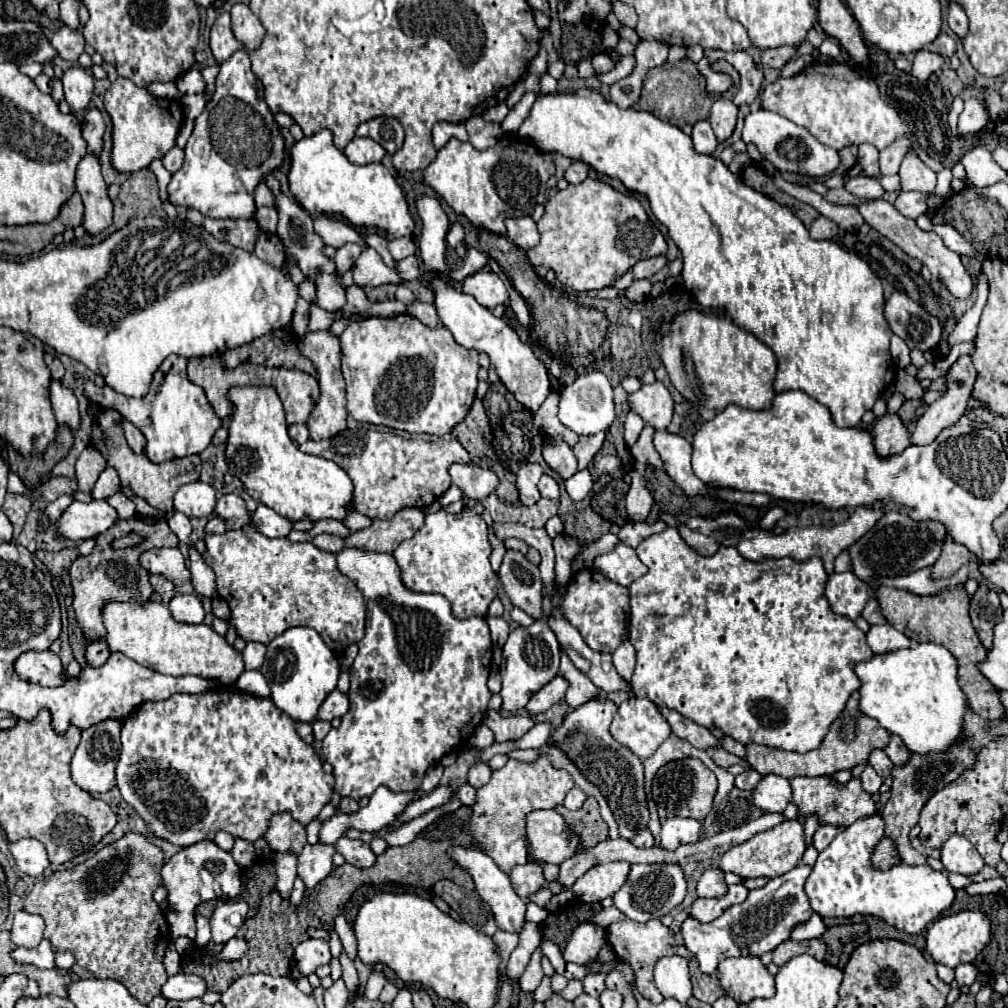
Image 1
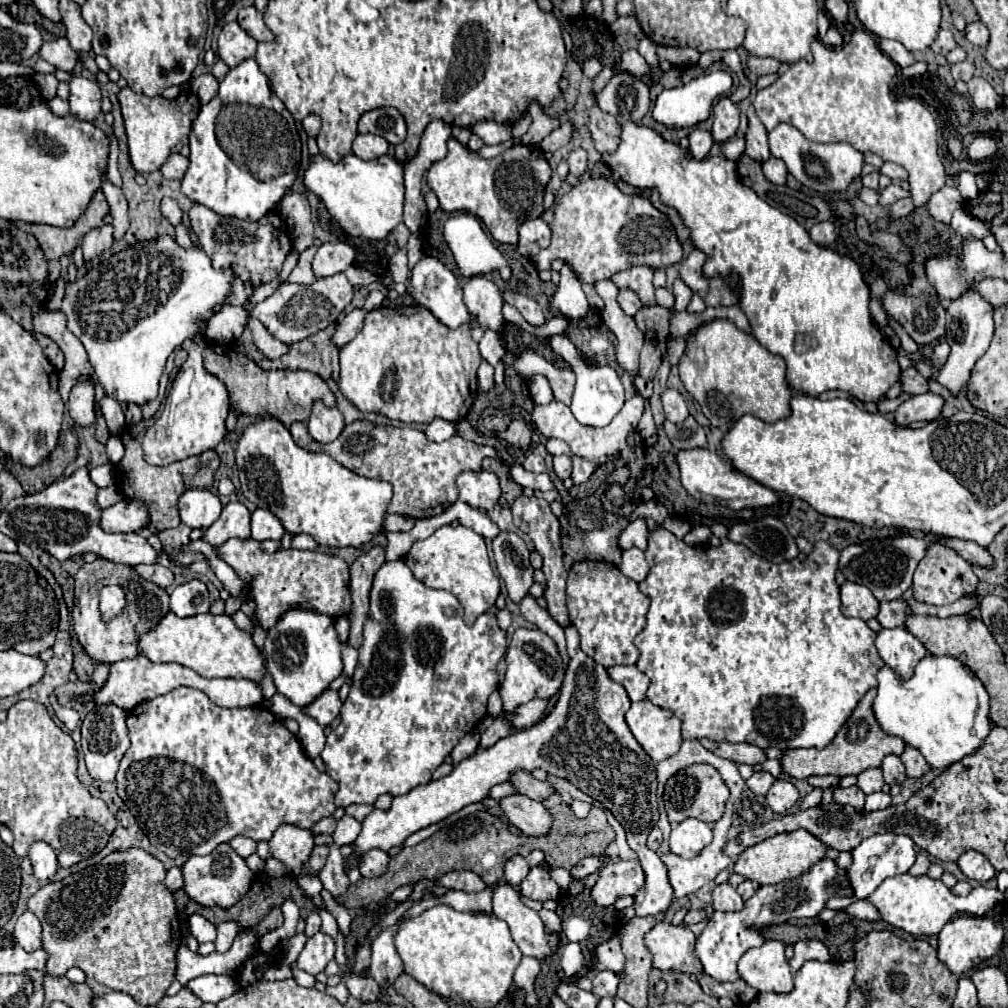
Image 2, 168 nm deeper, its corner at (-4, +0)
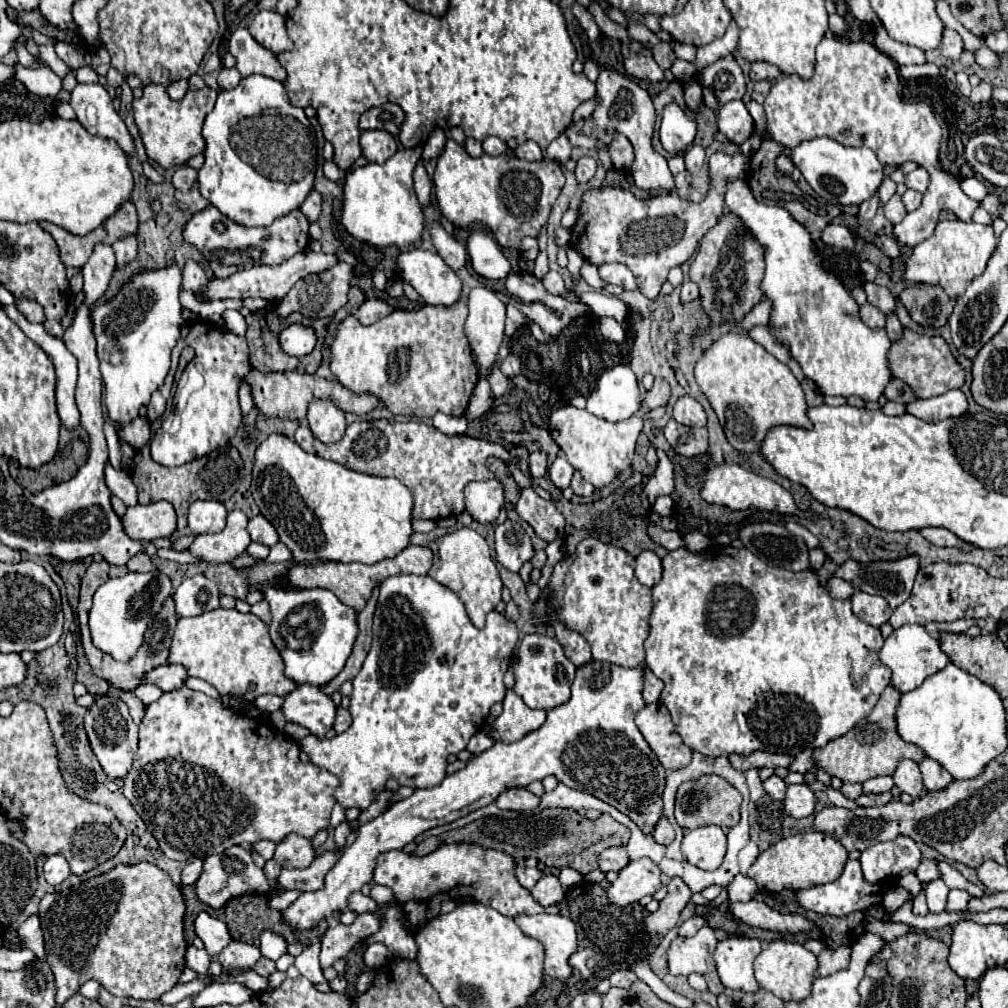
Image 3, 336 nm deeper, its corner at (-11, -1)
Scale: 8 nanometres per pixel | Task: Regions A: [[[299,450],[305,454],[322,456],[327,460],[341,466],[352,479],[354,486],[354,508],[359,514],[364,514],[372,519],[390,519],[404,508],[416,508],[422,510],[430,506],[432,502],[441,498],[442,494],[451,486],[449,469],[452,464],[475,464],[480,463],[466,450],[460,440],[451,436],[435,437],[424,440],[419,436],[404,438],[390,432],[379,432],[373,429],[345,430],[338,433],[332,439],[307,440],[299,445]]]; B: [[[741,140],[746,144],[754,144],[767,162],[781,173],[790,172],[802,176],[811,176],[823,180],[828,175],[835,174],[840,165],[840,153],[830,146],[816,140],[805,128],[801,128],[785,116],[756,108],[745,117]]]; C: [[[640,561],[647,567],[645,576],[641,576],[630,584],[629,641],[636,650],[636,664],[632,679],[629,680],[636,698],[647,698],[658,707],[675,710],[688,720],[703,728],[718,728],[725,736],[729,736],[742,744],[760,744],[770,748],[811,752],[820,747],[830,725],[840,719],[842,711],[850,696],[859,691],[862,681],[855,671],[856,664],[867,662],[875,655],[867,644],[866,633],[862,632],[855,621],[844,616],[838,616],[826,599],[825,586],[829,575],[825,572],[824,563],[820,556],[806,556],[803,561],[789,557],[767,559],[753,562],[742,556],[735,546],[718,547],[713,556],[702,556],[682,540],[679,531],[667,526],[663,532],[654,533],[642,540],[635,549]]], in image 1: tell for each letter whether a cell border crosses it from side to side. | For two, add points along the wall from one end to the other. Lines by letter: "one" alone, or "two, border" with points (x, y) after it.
A: one
B: one
C: one

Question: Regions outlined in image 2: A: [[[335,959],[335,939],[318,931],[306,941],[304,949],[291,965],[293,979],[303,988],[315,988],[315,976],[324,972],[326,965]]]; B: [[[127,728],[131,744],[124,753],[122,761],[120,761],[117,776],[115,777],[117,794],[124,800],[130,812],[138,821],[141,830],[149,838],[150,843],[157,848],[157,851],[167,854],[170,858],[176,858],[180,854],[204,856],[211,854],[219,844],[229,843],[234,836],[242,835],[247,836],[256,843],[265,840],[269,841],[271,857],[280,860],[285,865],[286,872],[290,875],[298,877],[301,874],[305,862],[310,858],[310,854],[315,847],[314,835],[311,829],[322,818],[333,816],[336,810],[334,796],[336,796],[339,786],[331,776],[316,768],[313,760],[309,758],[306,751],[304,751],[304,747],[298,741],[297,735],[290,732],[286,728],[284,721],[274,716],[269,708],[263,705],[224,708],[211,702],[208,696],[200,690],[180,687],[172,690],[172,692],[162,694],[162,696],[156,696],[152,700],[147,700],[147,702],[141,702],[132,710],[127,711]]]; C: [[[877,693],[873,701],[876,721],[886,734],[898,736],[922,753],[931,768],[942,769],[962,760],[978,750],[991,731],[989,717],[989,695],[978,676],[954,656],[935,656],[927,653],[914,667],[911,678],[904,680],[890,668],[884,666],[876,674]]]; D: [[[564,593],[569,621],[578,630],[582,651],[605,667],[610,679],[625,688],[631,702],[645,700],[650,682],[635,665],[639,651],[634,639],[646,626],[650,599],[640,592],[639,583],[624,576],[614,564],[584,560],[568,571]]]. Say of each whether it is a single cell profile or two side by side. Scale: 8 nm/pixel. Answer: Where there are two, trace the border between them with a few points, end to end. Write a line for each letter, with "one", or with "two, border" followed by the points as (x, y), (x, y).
A: two, border (293, 965), (304, 971), (314, 976)
B: two, border (310, 829), (291, 823), (282, 823), (273, 832), (269, 841)
C: one
D: two, border (634, 665), (617, 664), (609, 665), (605, 668)

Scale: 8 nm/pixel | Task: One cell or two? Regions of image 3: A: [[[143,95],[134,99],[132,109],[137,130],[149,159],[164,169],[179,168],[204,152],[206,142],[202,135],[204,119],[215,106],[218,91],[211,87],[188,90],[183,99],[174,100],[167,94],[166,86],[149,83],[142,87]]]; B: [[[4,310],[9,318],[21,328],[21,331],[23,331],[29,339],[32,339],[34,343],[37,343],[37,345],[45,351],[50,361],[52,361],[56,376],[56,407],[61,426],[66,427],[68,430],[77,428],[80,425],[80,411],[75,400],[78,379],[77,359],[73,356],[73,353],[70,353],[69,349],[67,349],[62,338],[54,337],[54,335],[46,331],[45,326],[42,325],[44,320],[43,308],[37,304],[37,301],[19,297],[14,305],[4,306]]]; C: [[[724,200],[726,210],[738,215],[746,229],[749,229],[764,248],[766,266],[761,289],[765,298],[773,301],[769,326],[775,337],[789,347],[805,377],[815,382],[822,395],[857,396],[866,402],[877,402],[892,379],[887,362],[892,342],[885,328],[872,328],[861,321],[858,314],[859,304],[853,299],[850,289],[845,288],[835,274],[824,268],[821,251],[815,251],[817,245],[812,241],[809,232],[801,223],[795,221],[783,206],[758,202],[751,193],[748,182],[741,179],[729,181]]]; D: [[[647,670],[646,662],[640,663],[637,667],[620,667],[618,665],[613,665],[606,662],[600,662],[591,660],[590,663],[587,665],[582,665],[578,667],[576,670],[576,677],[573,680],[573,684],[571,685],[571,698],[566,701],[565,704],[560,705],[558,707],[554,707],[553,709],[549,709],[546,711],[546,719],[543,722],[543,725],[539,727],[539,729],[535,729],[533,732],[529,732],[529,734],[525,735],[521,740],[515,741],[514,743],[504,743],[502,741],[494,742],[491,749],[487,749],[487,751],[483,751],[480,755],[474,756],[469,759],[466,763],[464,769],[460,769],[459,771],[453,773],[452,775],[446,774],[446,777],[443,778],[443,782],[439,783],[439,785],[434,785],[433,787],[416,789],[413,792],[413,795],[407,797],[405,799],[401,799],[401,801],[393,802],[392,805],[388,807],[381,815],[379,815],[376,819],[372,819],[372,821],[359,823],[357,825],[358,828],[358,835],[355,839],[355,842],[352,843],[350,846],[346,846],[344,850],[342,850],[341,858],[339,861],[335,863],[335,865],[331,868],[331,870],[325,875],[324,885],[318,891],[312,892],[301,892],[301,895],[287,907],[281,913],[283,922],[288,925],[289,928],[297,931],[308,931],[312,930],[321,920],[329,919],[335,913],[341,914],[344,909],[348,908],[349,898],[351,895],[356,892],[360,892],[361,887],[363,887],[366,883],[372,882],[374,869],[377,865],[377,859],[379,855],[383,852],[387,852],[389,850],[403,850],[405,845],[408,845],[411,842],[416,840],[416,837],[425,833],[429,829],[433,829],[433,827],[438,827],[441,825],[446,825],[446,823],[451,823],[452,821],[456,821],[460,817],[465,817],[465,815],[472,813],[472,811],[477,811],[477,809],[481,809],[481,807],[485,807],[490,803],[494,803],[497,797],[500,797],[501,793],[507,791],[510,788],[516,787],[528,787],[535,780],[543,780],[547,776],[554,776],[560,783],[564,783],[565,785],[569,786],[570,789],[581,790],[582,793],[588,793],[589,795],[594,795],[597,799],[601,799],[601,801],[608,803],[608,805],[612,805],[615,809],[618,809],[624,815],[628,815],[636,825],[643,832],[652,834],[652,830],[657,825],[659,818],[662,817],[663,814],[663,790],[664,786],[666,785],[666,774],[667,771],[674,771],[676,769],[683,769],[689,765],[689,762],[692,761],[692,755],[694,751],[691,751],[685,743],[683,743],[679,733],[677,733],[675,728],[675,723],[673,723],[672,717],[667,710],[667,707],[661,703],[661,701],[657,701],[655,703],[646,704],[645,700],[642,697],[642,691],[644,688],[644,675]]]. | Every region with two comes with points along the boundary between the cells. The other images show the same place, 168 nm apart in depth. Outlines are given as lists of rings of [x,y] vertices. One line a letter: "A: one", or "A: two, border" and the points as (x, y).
A: one
B: two, border (15, 304), (14, 306), (29, 320), (42, 323)
C: one
D: two, border (646, 704), (635, 715), (634, 722), (656, 759), (666, 771)

